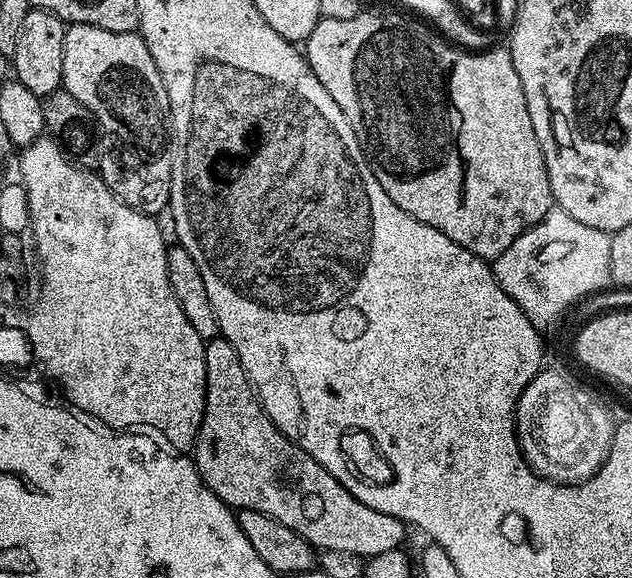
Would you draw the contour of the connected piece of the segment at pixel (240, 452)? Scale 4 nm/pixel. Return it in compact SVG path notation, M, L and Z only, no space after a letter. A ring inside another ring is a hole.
M211 332L202 335L202 411L200 412L200 420L196 428L196 436L192 443L192 457L195 468L204 476L206 483L212 488L216 488L216 492L220 492L220 496L224 496L227 502L231 502L236 511L255 511L259 515L268 516L269 519L273 520L282 518L280 523L290 526L292 529L297 530L298 533L304 534L316 542L321 542L327 551L337 552L338 554L366 553L381 556L388 553L389 550L403 545L409 537L412 527L407 520L404 520L403 517L388 516L387 513L378 512L375 508L370 508L362 503L355 496L351 496L322 469L316 460L307 456L304 448L300 448L295 442L289 442L287 438L280 436L280 432L276 432L270 427L268 420L264 420L264 416L256 408L256 404L246 387L245 378L240 370L240 364L237 363L237 358L232 352L228 340L220 332Z

